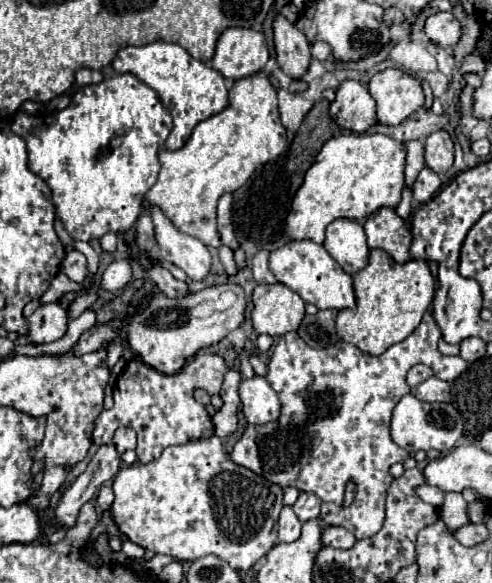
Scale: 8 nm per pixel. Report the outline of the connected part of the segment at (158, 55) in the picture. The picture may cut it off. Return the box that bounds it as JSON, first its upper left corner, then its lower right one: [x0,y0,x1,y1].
[113,40,227,150]

